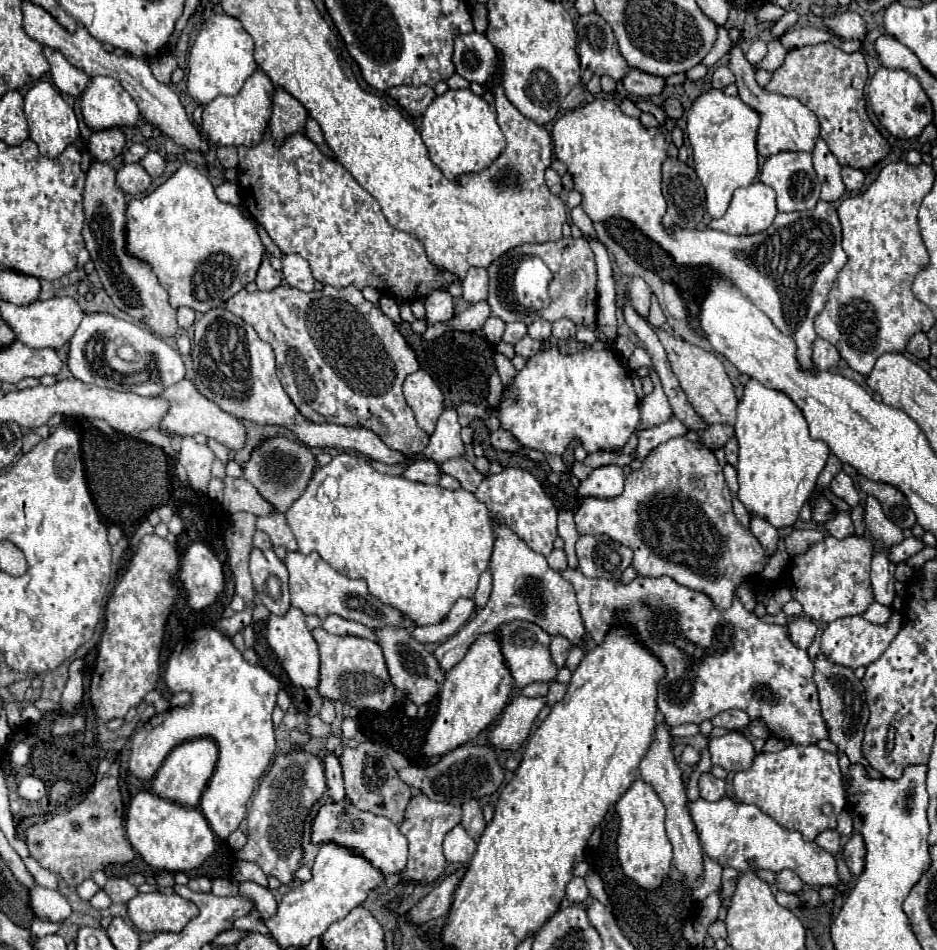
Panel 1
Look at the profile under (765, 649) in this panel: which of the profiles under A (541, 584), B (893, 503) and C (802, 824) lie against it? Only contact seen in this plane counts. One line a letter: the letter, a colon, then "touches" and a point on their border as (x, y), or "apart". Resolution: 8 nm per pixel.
A: touches (575, 600)
B: apart
C: touches (803, 744)

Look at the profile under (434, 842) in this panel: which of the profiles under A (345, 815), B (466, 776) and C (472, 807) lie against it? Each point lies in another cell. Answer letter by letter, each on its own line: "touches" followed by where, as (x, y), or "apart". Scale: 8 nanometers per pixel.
A: touches (408, 846)
B: touches (439, 801)
C: touches (461, 814)

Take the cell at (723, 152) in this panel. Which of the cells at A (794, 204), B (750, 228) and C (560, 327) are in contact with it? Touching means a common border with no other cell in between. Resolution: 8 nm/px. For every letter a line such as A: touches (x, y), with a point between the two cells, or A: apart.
A: touches (758, 170)
B: touches (731, 198)
C: apart

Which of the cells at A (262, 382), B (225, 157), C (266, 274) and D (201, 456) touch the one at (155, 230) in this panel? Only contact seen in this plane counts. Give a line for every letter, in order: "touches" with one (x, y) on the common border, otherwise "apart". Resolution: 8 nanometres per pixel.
A: touches (211, 308)
B: apart
C: touches (259, 266)
D: apart

